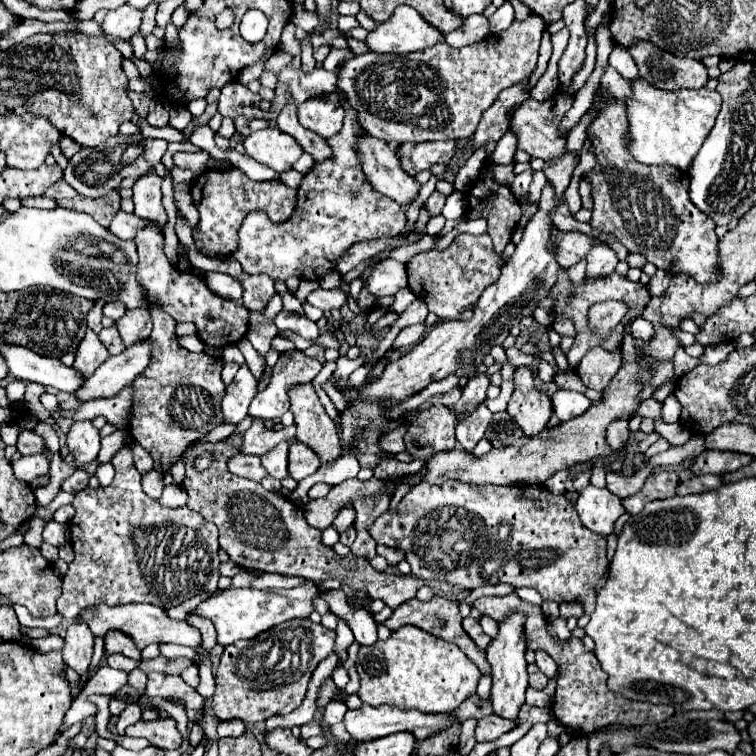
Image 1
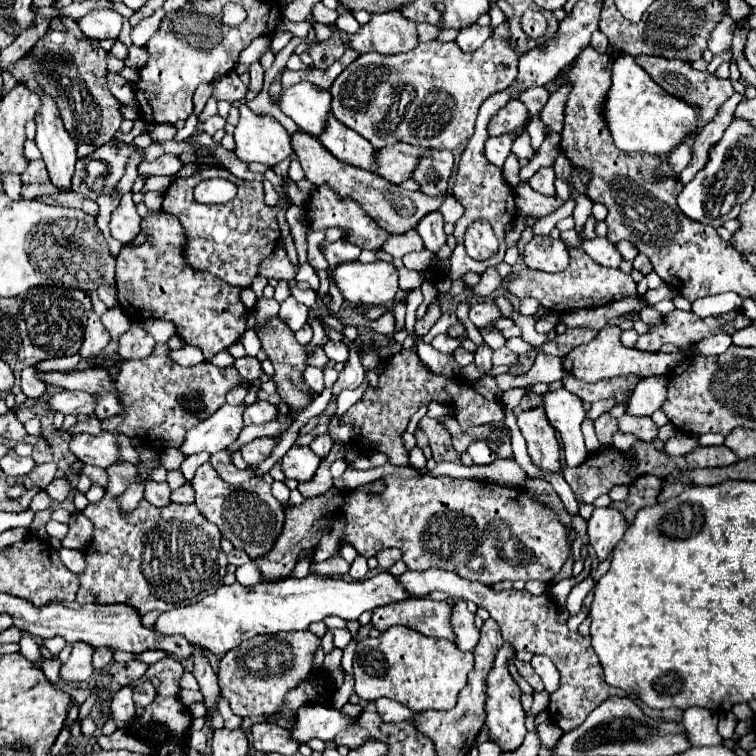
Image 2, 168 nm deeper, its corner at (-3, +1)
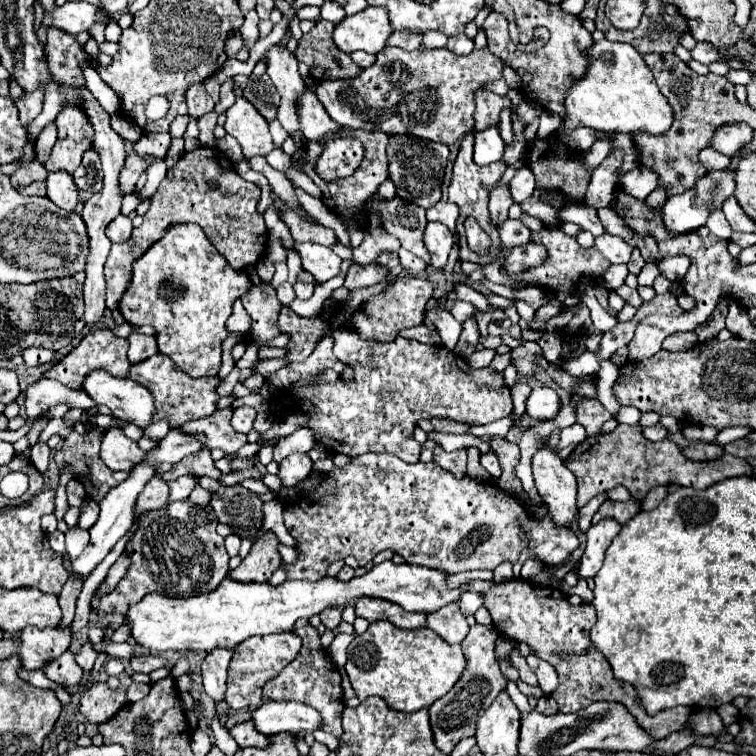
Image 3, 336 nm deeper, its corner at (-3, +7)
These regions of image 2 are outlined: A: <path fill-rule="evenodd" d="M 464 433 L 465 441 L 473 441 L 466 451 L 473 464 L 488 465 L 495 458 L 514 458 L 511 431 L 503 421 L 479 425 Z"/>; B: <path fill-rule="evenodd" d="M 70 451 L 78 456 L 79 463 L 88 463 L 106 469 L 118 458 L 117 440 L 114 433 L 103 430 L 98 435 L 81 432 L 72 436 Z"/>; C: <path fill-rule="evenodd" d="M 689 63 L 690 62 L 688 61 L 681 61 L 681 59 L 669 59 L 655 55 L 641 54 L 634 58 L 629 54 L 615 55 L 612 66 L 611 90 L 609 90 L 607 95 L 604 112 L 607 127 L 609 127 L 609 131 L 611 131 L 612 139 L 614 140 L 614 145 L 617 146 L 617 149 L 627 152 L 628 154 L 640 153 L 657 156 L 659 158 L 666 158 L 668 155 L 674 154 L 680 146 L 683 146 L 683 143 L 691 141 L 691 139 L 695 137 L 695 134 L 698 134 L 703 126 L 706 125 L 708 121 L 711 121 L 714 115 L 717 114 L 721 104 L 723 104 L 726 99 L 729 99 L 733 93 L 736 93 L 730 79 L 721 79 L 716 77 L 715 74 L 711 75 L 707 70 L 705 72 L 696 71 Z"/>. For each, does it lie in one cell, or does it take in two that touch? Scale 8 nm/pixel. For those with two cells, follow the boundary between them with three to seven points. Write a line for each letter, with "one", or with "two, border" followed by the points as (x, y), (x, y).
A: two, border (473, 441), (482, 440), (496, 457)
B: one
C: two, border (634, 57), (634, 60), (665, 90), (699, 108), (696, 133)

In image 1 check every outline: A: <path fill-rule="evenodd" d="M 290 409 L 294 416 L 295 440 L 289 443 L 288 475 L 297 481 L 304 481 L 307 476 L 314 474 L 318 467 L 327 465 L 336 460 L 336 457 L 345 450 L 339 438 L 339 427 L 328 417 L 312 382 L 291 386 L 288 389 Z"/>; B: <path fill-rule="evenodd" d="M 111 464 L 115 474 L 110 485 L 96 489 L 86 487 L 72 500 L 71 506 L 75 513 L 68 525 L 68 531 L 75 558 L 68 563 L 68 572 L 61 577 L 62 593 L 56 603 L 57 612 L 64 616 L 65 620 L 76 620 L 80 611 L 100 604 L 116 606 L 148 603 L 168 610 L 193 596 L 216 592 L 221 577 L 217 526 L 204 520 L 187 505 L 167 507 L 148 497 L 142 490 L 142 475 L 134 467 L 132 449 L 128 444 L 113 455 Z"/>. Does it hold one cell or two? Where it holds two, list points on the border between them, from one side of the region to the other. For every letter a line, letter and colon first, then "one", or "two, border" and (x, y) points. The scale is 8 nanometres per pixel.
A: two, border (295, 439), (307, 445), (316, 454), (321, 464)
B: one

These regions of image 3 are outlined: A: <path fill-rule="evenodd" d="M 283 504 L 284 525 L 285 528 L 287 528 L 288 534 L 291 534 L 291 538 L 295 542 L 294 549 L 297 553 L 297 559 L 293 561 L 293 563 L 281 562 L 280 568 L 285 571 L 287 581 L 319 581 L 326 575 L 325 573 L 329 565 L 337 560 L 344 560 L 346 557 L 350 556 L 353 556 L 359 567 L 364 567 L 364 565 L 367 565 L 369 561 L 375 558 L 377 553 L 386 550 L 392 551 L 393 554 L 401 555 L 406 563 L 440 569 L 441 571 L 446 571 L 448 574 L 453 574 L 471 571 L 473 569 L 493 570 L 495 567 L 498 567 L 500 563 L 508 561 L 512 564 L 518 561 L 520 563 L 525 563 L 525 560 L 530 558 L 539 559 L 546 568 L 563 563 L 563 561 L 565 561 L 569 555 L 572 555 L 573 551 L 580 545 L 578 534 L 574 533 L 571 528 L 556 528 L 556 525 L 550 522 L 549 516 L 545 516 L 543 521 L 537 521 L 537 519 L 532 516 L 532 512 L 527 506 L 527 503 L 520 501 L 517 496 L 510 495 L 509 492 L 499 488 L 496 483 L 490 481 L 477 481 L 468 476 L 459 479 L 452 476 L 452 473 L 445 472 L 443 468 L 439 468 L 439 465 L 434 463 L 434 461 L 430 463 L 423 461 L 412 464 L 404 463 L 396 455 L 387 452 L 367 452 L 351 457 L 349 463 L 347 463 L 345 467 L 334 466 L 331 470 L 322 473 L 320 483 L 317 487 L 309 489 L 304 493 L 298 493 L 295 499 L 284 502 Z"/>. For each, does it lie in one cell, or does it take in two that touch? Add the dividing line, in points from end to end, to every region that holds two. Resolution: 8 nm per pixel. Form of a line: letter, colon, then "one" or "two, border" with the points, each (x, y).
A: one

